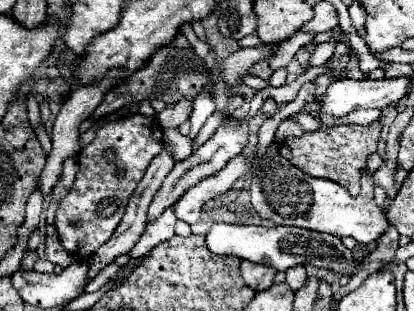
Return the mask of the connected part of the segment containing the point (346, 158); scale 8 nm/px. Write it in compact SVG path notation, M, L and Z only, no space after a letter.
M374 122L370 126L348 124L348 126L322 128L316 134L304 134L300 138L286 140L280 152L304 174L334 180L344 188L348 188L352 196L356 196L360 192L360 170L366 168L366 158L376 152L380 128L382 128L380 122Z

